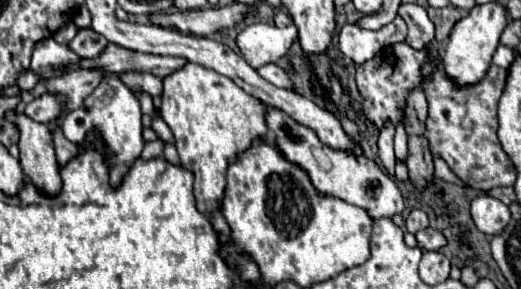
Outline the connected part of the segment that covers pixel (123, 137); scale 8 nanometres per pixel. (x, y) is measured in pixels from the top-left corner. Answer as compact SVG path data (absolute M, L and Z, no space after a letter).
M105 76L101 80L101 84L93 90L93 94L89 94L89 98L85 98L83 106L77 110L71 110L63 122L61 128L65 132L65 138L75 142L75 144L83 144L85 142L85 134L87 130L97 130L103 140L105 140L105 162L109 166L111 172L111 184L117 186L123 178L123 174L129 170L129 166L135 162L135 158L139 158L141 150L143 150L143 124L141 124L141 104L139 98L117 78L117 76Z

